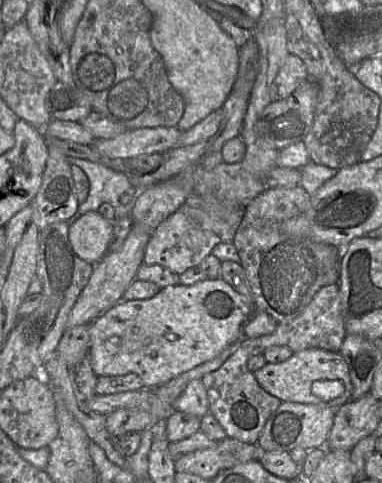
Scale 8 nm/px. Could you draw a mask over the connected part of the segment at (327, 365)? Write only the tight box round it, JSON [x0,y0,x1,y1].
[253,348,353,409]

